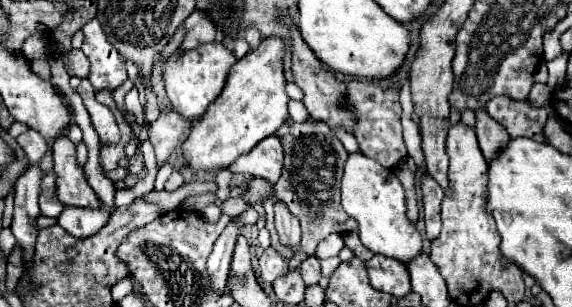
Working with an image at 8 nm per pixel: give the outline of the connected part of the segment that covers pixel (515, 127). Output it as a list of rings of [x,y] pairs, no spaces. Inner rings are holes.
[[[494,98],[486,106],[488,114],[506,128],[510,138],[532,138],[536,142],[546,142],[544,126],[546,118],[554,112],[550,106],[534,108],[528,100],[508,102],[508,98]]]

